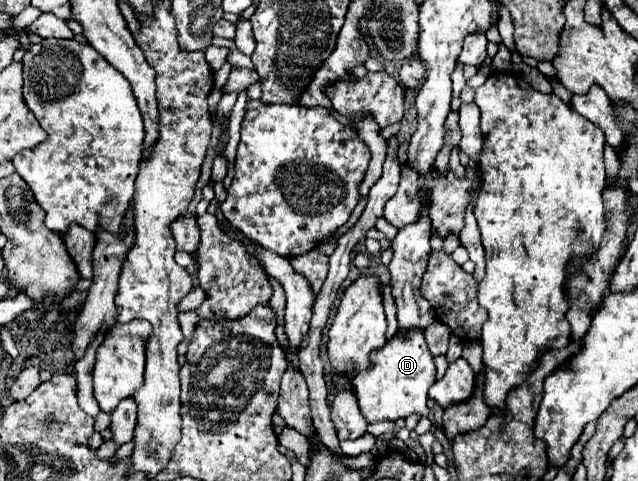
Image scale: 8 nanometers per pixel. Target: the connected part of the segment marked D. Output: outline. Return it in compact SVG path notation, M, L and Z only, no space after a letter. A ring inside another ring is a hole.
M412 332L402 340L402 336L394 336L384 348L374 352L374 368L370 372L360 372L354 376L352 386L358 398L362 416L374 422L396 422L400 418L408 418L410 414L428 416L428 388L436 380L436 366L434 356L430 354L424 334Z

